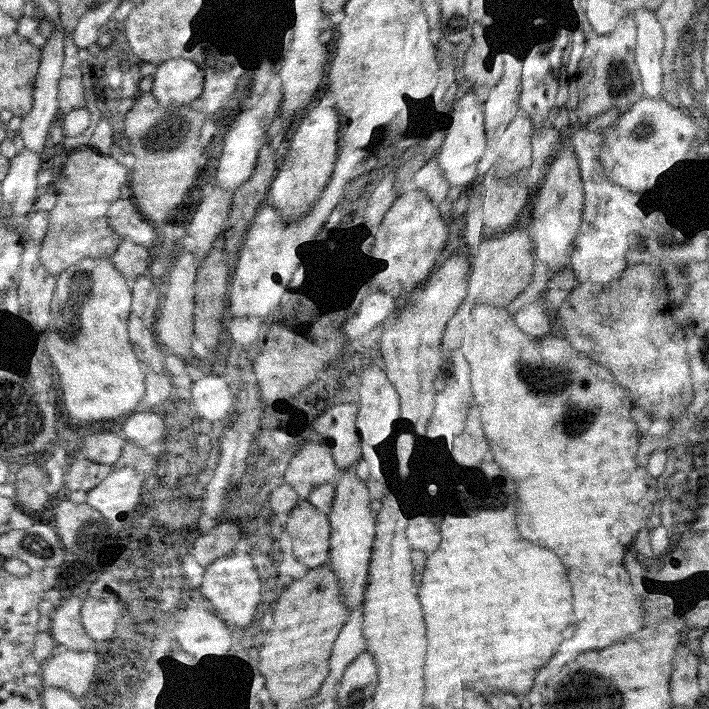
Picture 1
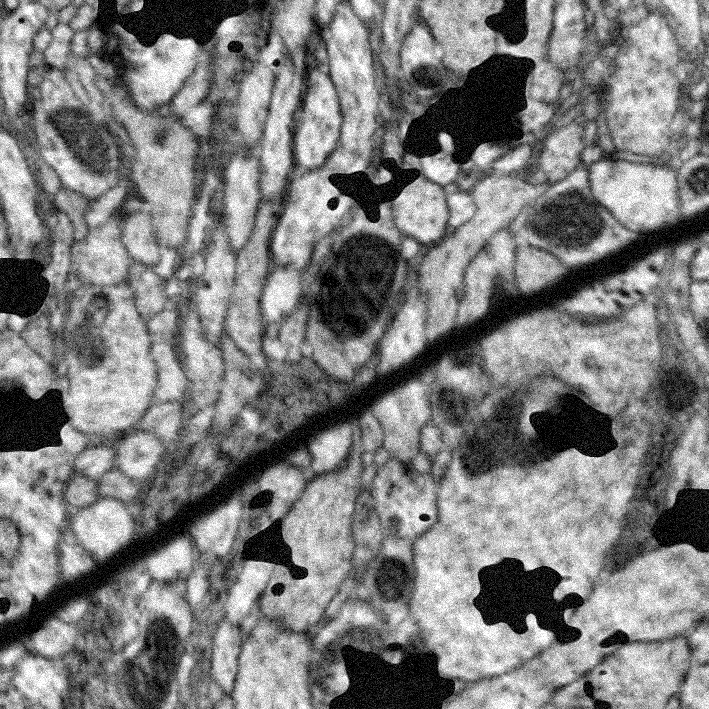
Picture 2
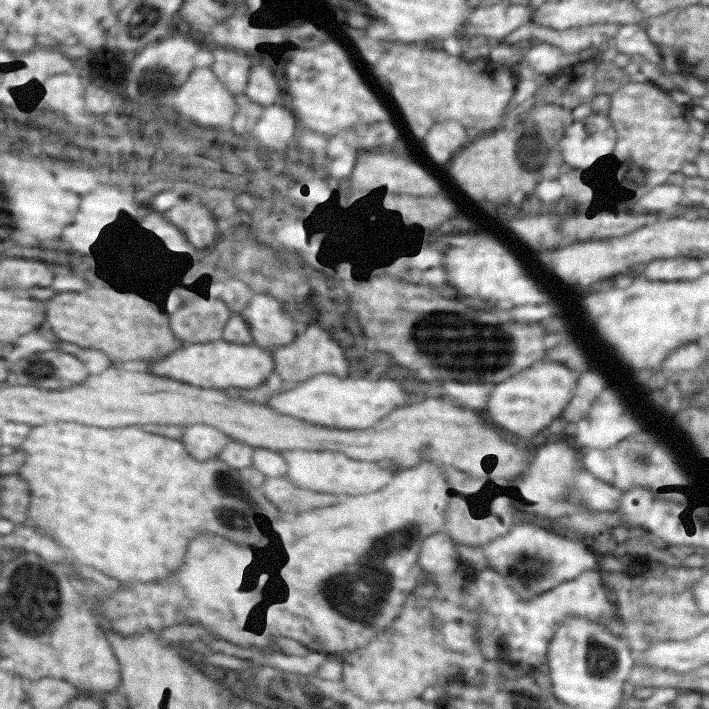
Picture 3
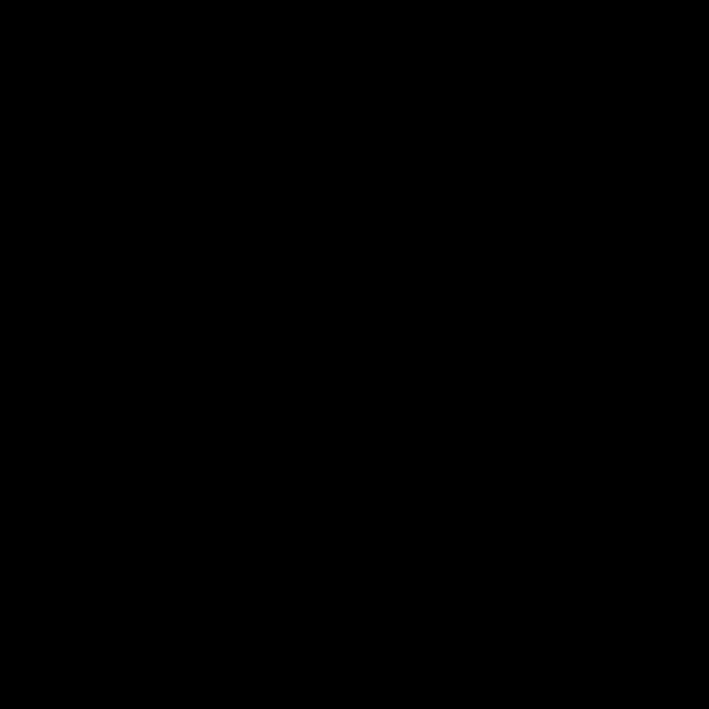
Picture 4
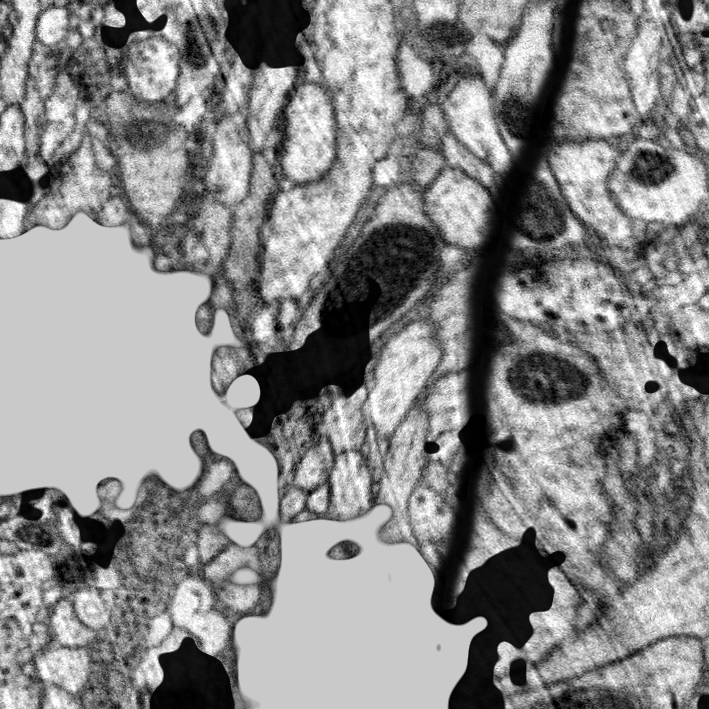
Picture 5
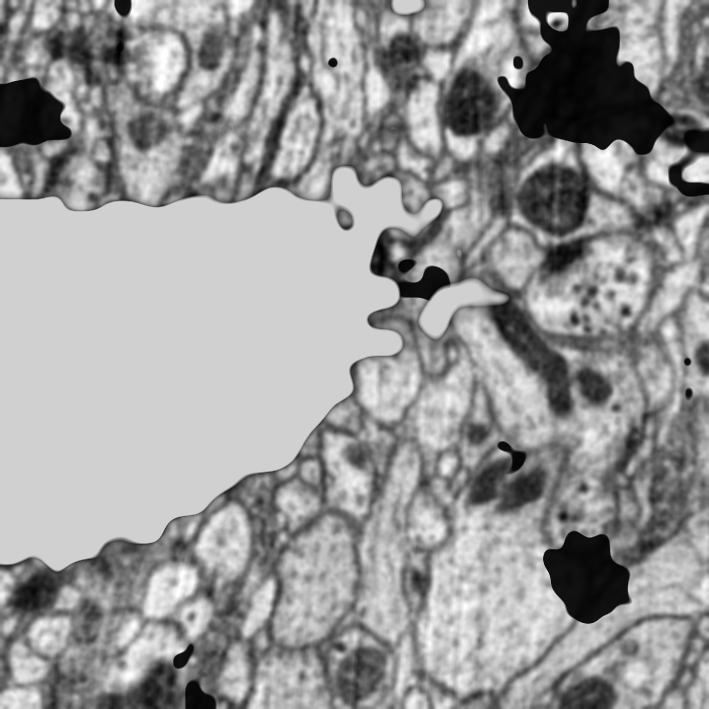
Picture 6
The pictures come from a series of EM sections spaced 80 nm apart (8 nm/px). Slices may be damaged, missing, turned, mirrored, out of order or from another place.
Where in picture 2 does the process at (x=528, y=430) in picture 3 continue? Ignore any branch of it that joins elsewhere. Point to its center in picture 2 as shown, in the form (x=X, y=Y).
(x=420, y=207)

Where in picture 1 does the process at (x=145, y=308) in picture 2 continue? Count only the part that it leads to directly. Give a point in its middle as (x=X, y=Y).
(x=131, y=259)

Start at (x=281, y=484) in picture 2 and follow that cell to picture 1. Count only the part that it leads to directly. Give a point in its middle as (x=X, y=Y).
(x=311, y=532)

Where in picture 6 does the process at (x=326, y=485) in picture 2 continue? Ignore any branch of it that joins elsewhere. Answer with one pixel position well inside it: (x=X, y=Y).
(x=319, y=573)

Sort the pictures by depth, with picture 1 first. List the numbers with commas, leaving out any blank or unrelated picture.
1, 3, 5, 6, 2

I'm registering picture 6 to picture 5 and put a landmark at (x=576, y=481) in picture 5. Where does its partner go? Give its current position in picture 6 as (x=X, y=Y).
(x=602, y=493)

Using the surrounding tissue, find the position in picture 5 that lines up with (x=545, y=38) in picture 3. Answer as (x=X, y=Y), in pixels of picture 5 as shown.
(x=38, y=111)

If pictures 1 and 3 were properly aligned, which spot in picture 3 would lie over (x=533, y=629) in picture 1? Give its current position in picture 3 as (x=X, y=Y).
(x=88, y=532)

